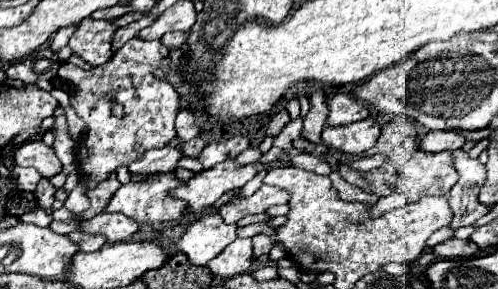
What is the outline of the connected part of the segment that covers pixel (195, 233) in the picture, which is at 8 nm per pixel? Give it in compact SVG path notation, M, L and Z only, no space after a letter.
M219 211L207 213L193 221L187 233L175 243L177 251L183 251L193 265L205 265L215 255L219 255L231 241L237 239L235 235L237 225L223 223Z

